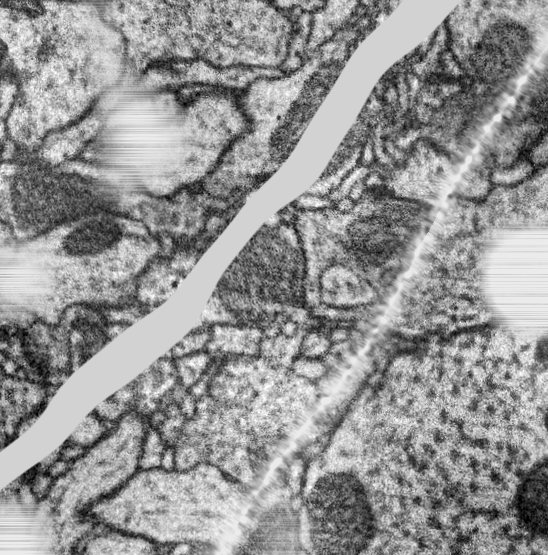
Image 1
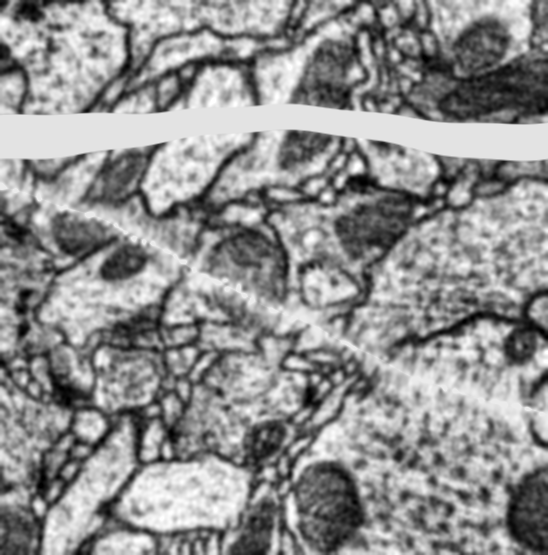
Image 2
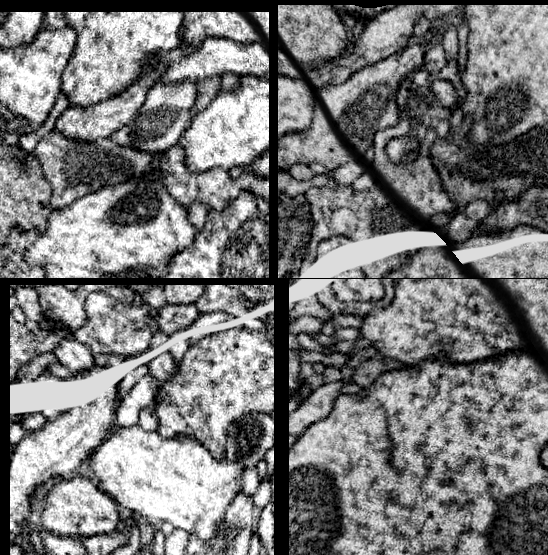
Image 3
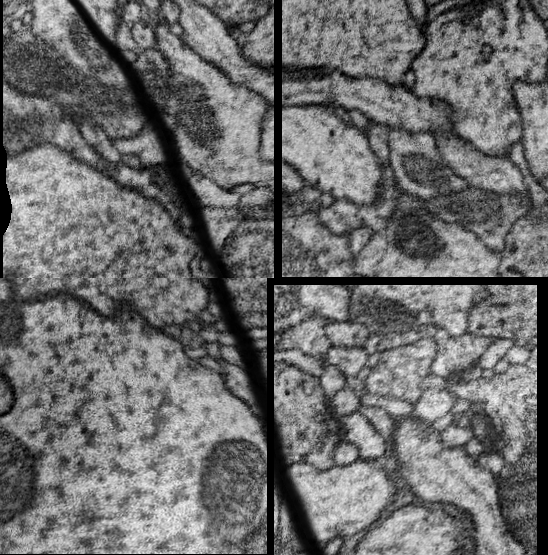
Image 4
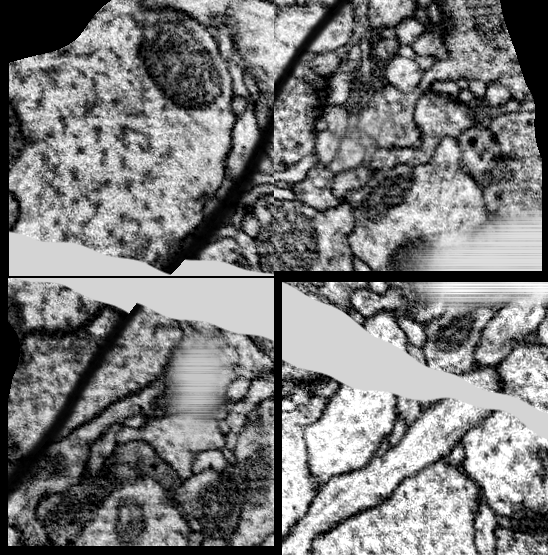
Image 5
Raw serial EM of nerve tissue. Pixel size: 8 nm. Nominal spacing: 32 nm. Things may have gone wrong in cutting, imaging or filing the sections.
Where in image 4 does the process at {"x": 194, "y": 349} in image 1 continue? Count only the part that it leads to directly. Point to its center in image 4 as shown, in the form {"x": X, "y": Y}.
{"x": 344, "y": 335}

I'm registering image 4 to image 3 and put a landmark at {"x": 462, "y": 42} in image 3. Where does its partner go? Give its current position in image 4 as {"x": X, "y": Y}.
{"x": 121, "y": 7}

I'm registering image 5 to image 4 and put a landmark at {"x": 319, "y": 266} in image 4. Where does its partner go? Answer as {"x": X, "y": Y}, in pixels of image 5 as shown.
{"x": 320, "y": 247}

